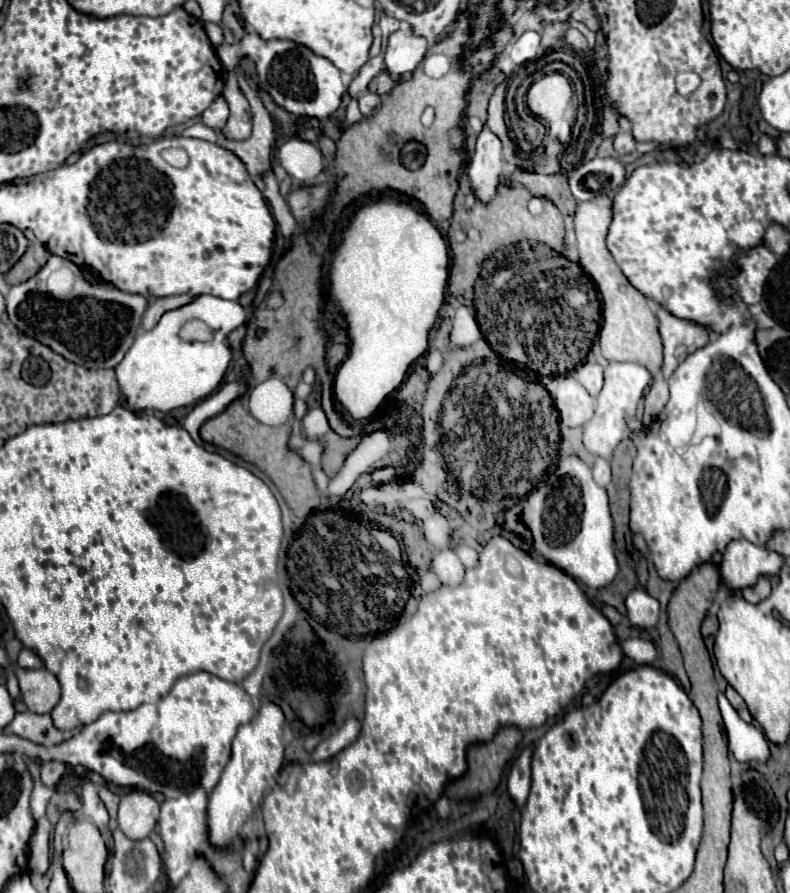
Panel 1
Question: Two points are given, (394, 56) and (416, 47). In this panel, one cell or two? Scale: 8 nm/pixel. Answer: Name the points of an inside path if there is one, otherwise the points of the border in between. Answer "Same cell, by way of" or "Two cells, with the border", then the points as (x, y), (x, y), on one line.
Same cell, by way of (405, 52)

